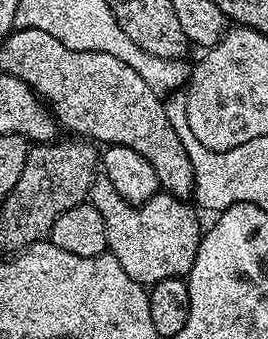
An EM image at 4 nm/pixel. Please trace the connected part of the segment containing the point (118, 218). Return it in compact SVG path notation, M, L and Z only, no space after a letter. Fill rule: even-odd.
M104 177L93 180L88 202L93 203L95 209L99 209L100 215L103 216L103 221L107 225L108 254L114 255L119 265L123 265L127 277L131 277L136 283L142 285L152 285L159 281L188 276L191 265L195 265L195 253L199 253L203 234L203 223L201 227L200 219L202 216L192 202L174 195L158 193L146 203L128 203L123 201L123 197L119 197L119 193L115 193L115 185L111 185L111 181Z

